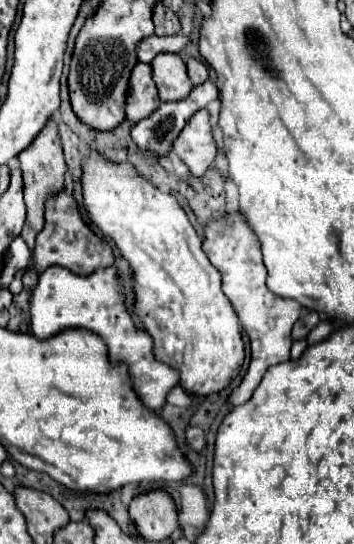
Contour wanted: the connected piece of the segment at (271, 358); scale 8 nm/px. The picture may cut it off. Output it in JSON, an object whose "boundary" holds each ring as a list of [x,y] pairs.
{"boundary":[[[239,210],[233,214],[225,212],[219,220],[209,220],[203,226],[203,250],[211,264],[223,274],[223,292],[235,304],[241,326],[245,328],[251,342],[251,364],[241,382],[241,386],[229,396],[233,406],[243,404],[251,398],[253,390],[259,386],[263,374],[269,366],[289,360],[291,348],[291,328],[301,316],[303,306],[291,298],[279,298],[265,286],[265,266],[261,260],[261,248],[257,248],[257,238],[251,226]]]}

